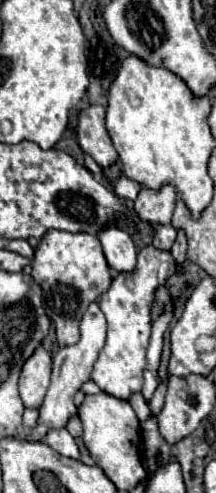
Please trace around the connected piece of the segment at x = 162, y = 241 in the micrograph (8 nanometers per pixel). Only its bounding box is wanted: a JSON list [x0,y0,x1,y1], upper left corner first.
[154,225,176,249]

